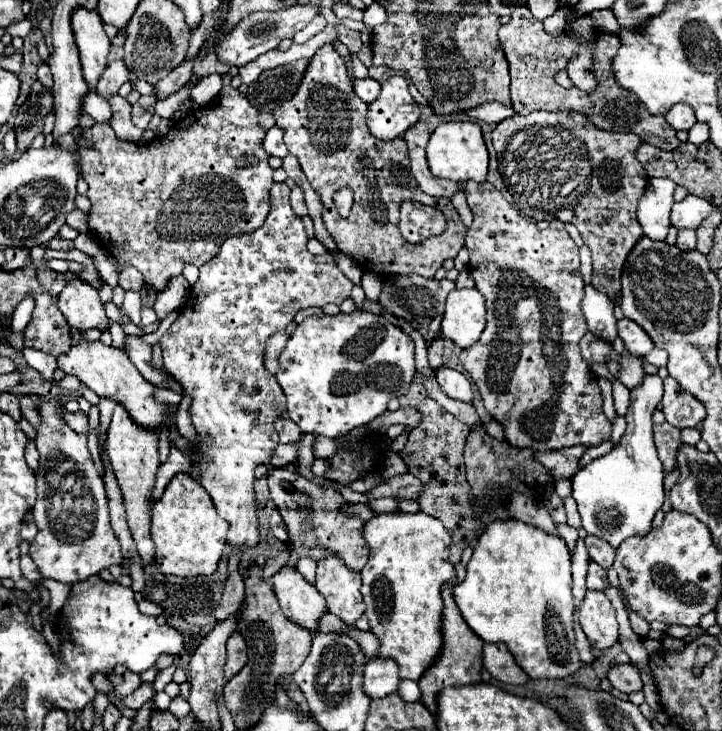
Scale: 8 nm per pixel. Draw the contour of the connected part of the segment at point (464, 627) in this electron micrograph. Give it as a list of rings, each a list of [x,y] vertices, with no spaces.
[[[448,584],[442,586],[442,598],[444,598],[442,650],[440,650],[438,660],[418,680],[420,690],[422,690],[422,704],[426,704],[426,708],[432,712],[436,710],[436,694],[442,688],[480,682],[480,668],[482,668],[482,644],[484,644],[484,640],[476,638],[476,632],[472,632],[472,628],[468,628],[468,624],[460,616],[460,610],[456,608],[454,598],[452,598],[452,588]]]

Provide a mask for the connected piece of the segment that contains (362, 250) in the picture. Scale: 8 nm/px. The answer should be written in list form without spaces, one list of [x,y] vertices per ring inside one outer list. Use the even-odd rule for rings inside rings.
[[[332,40],[320,46],[310,58],[292,100],[280,104],[272,112],[276,126],[284,130],[284,144],[290,154],[298,158],[308,182],[320,194],[324,204],[324,226],[342,252],[350,254],[362,270],[380,276],[420,274],[430,278],[444,260],[456,258],[458,250],[464,246],[466,226],[450,198],[432,198],[420,192],[416,180],[412,180],[408,148],[402,138],[380,140],[372,136],[366,124],[368,104],[356,96],[346,64],[336,50],[336,42],[338,40]],[[340,188],[350,188],[354,192],[350,218],[342,218],[336,210],[332,196]],[[402,200],[416,200],[438,208],[446,214],[448,228],[442,236],[432,236],[420,244],[406,242],[398,230],[398,208]]]

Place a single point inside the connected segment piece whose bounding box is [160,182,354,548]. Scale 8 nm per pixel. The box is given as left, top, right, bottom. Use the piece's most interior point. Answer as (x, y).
(253, 287)

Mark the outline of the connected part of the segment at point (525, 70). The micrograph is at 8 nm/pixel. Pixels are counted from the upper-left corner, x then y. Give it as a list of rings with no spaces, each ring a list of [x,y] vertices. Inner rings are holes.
[[[528,6],[516,8],[510,22],[500,28],[500,46],[506,54],[506,62],[510,68],[510,96],[512,96],[512,108],[516,108],[518,114],[530,114],[532,110],[570,110],[580,112],[592,120],[592,124],[606,132],[634,132],[642,136],[644,142],[658,146],[662,150],[674,150],[680,140],[676,138],[676,130],[664,120],[664,116],[652,116],[648,110],[632,96],[630,92],[624,92],[616,82],[612,82],[612,56],[616,54],[616,48],[620,46],[620,38],[616,34],[608,32],[596,32],[592,40],[588,40],[588,48],[594,54],[594,78],[596,86],[590,92],[582,92],[580,88],[562,88],[556,84],[554,76],[560,70],[566,70],[568,62],[572,60],[572,54],[576,48],[580,48],[584,42],[580,38],[574,38],[566,32],[560,36],[552,36],[544,30],[542,20],[534,18],[528,10]]]

